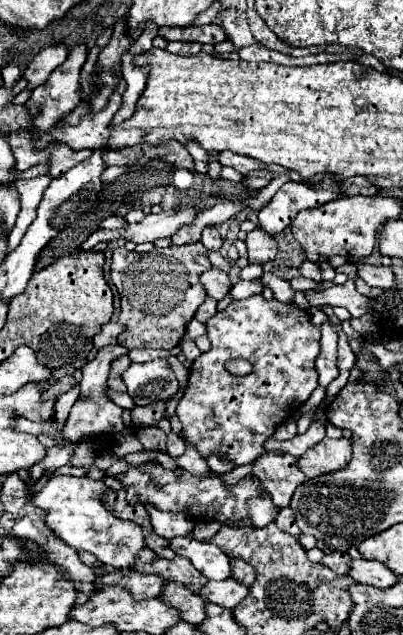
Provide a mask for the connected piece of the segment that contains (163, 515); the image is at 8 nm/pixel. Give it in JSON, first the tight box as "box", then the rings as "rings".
{"box":[146,505,194,539],"rings":[[[146,505],[146,511],[150,515],[150,523],[152,523],[154,531],[164,539],[190,535],[194,529],[194,521],[182,513],[158,511],[154,505]]]}

